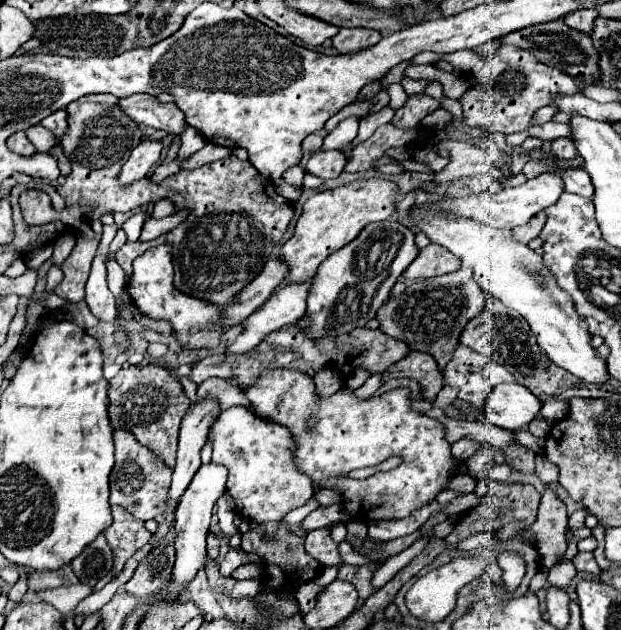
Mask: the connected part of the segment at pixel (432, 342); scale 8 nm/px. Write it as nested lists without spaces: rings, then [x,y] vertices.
[[[459,269],[441,277],[413,281],[399,297],[393,297],[381,305],[381,311],[377,311],[377,321],[385,335],[405,341],[413,351],[433,355],[437,365],[445,369],[459,343],[461,331],[481,313],[483,307],[485,293],[473,281],[473,271]]]

